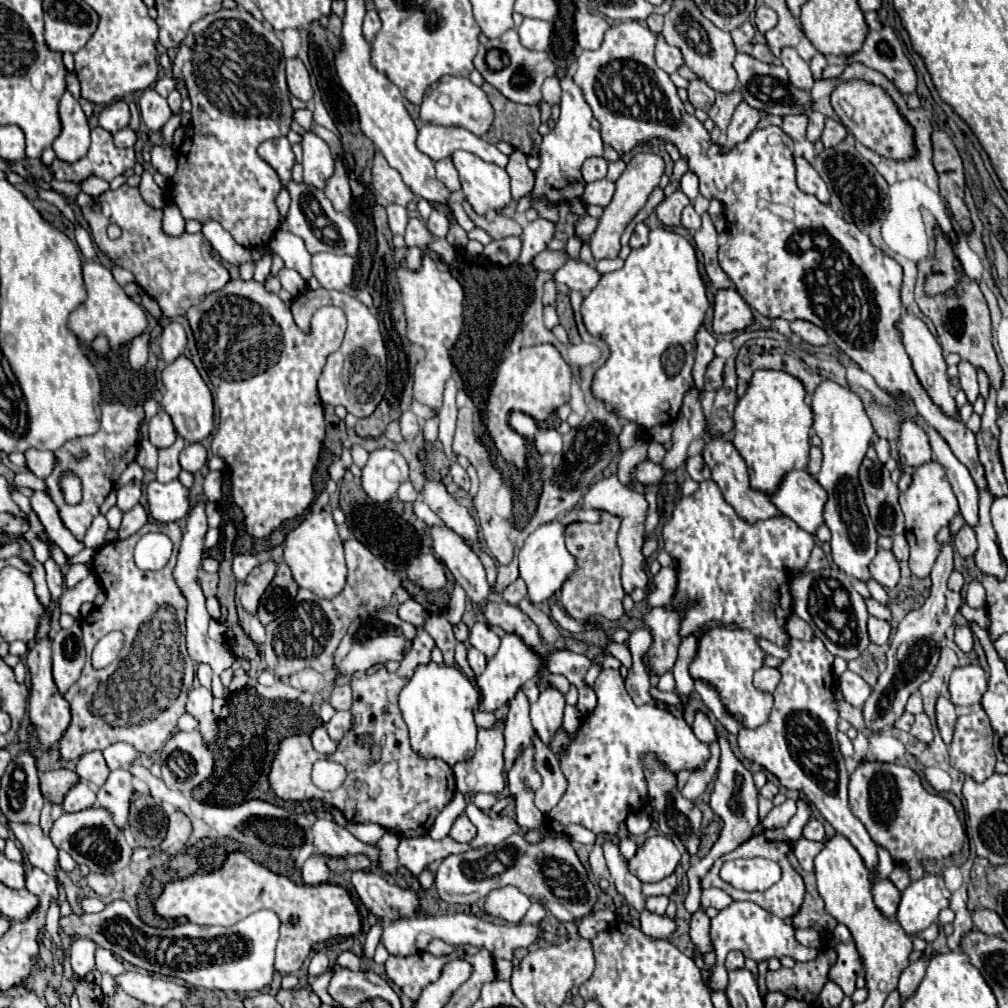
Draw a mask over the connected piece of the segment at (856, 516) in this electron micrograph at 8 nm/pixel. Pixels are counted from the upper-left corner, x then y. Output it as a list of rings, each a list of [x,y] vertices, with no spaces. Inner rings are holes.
[[[824,380],[824,384],[816,388],[812,396],[812,412],[814,430],[822,438],[824,462],[816,480],[828,492],[828,500],[824,504],[824,522],[832,532],[832,560],[848,576],[866,582],[870,578],[868,564],[876,556],[878,534],[864,504],[864,494],[858,482],[858,466],[870,446],[874,430],[866,416],[862,400],[850,388],[840,386],[832,380]]]

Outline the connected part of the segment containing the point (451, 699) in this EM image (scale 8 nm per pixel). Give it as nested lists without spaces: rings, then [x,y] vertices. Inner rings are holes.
[[[430,662],[428,666],[418,666],[412,680],[400,692],[400,710],[410,730],[410,742],[414,752],[424,760],[440,758],[448,766],[470,760],[476,752],[476,724],[472,716],[476,704],[478,704],[478,688],[474,688],[474,684],[458,668],[448,668],[444,664],[438,666],[434,662]]]

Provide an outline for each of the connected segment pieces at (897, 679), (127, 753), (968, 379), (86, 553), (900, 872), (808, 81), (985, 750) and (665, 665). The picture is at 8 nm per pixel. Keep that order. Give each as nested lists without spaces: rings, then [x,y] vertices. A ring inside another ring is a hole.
[[[942,544],[942,550],[938,554],[938,560],[930,572],[930,596],[926,598],[924,606],[920,610],[912,610],[906,614],[906,618],[898,624],[896,634],[888,646],[886,658],[888,658],[888,668],[886,668],[886,676],[882,678],[880,684],[876,684],[876,688],[872,690],[870,698],[864,704],[864,722],[866,728],[872,730],[872,734],[882,732],[886,726],[890,726],[898,716],[902,716],[904,712],[904,704],[908,700],[910,694],[914,694],[918,690],[918,686],[922,682],[926,682],[932,674],[934,664],[938,662],[938,642],[944,638],[946,630],[952,626],[954,616],[962,604],[962,598],[958,592],[950,592],[946,588],[946,580],[950,576],[952,568],[952,554],[954,554],[954,546]]]
[[[116,742],[116,744],[108,746],[102,754],[104,754],[104,760],[110,770],[130,766],[132,760],[138,756],[138,752],[130,744],[124,744],[124,742]]]
[[[962,360],[958,364],[958,380],[962,390],[966,392],[966,398],[974,404],[978,396],[978,382],[976,382],[976,370],[972,368],[972,364],[968,364],[968,360]]]
[[[84,548],[82,552],[78,552],[76,556],[72,556],[72,558],[68,558],[68,560],[66,560],[66,564],[62,566],[62,572],[66,574],[66,572],[70,570],[70,566],[72,566],[72,564],[88,564],[88,562],[92,560],[92,556],[94,556],[94,550]]]
[[[898,866],[898,868],[894,868],[894,872],[890,874],[890,880],[892,880],[892,884],[902,892],[908,884],[910,884],[910,878],[908,878],[908,874],[906,874],[906,870],[904,870],[904,866]]]
[[[784,48],[780,54],[780,60],[790,74],[790,84],[794,88],[804,88],[806,92],[810,92],[814,86],[814,76],[810,72],[808,62],[804,62],[794,48]]]
[[[982,708],[958,718],[950,744],[950,764],[978,784],[994,774],[996,756],[992,750],[992,728]]]
[[[668,604],[654,608],[648,616],[644,616],[646,626],[654,634],[654,644],[648,654],[650,654],[652,672],[658,676],[672,670],[672,666],[678,658],[678,646],[682,642],[682,638],[680,638],[682,618],[684,618],[684,612],[674,610]]]

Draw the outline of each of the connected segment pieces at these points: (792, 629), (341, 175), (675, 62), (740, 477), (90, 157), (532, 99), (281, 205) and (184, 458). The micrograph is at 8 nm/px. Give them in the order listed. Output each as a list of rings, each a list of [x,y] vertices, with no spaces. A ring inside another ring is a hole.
[[[794,612],[788,616],[788,620],[786,620],[786,632],[790,634],[790,636],[794,636],[794,638],[802,638],[802,640],[810,640],[812,636],[814,636],[814,632],[812,632],[812,628],[810,628],[810,624],[808,622],[804,622],[804,620],[800,620]]]
[[[340,160],[336,162],[334,176],[326,182],[324,194],[330,198],[330,202],[336,210],[348,212],[348,208],[352,204],[352,192],[350,192],[350,186],[348,186],[348,174],[346,174],[344,164]]]
[[[658,34],[658,44],[656,44],[656,54],[654,54],[654,60],[658,64],[658,68],[662,68],[664,72],[672,74],[678,70],[678,66],[684,64],[682,60],[682,54],[676,46],[670,46],[662,34]]]
[[[710,436],[710,440],[706,442],[704,446],[704,452],[702,452],[706,464],[710,466],[712,470],[712,480],[718,484],[718,488],[722,490],[722,496],[724,500],[736,510],[736,514],[748,522],[748,524],[754,524],[754,522],[760,522],[760,520],[768,520],[768,518],[776,518],[780,516],[780,510],[770,502],[770,498],[752,488],[750,486],[750,480],[748,480],[748,468],[742,460],[742,456],[738,454],[738,450],[734,448],[732,442],[724,442],[720,436]]]
[[[96,126],[92,128],[92,144],[86,156],[76,162],[64,162],[56,158],[50,166],[46,166],[46,170],[56,180],[84,182],[88,176],[98,176],[110,182],[134,164],[134,148],[116,148],[112,142],[112,134]]]
[[[508,30],[504,32],[502,36],[494,38],[494,40],[488,40],[486,44],[480,44],[478,48],[478,54],[474,58],[474,68],[484,76],[484,80],[488,84],[492,84],[494,88],[498,88],[508,100],[512,102],[520,102],[520,104],[540,104],[542,112],[544,112],[544,122],[550,118],[552,110],[546,102],[542,102],[542,96],[540,96],[540,86],[542,82],[548,78],[548,76],[554,76],[554,62],[550,60],[550,56],[546,52],[536,52],[536,50],[528,50],[520,44],[518,40],[518,32],[516,30]],[[490,50],[498,50],[502,54],[502,60],[504,60],[504,66],[500,70],[492,70],[486,62],[486,54]]]
[[[276,138],[272,142],[264,142],[258,148],[258,154],[278,172],[280,182],[282,182],[282,190],[276,198],[278,202],[278,210],[282,216],[288,214],[288,180],[292,180],[292,166],[296,164],[294,160],[294,152],[292,152],[292,144],[286,138]]]
[[[186,444],[180,454],[180,466],[188,472],[200,472],[206,466],[206,448],[202,444]]]

